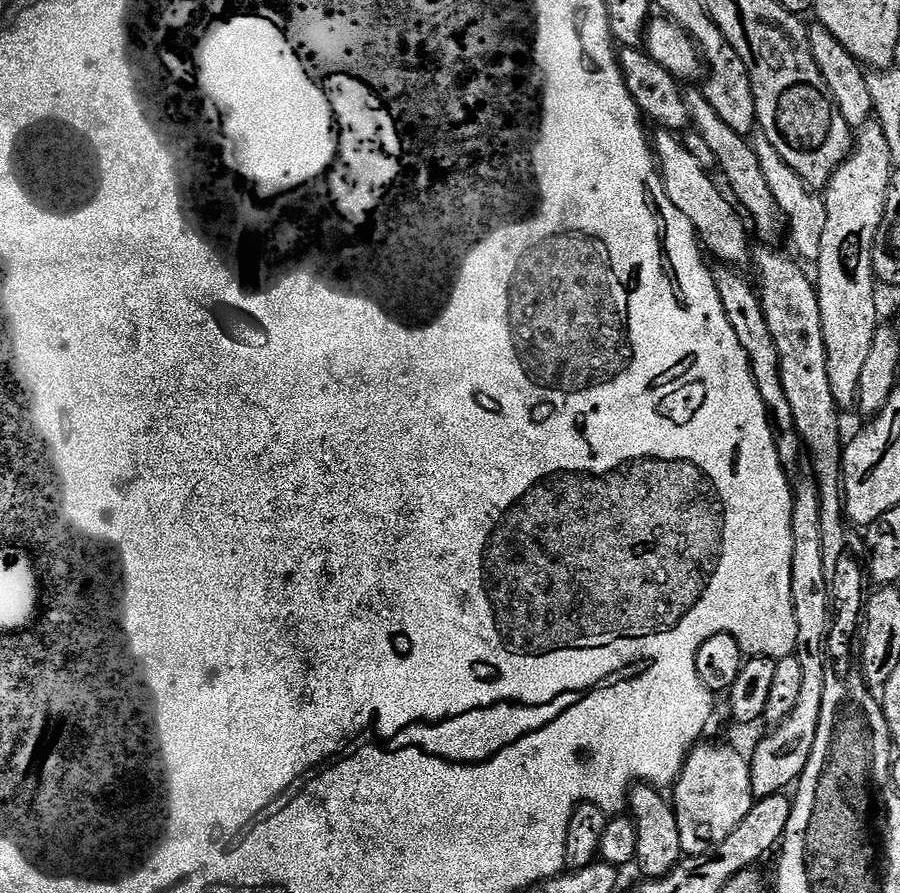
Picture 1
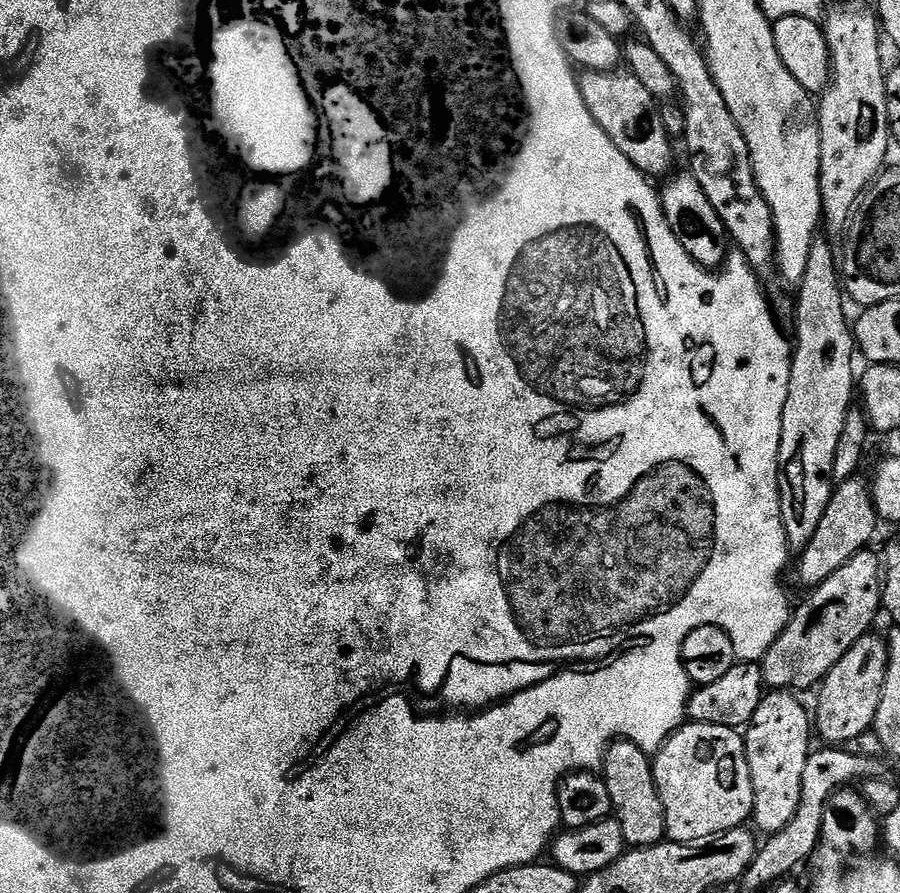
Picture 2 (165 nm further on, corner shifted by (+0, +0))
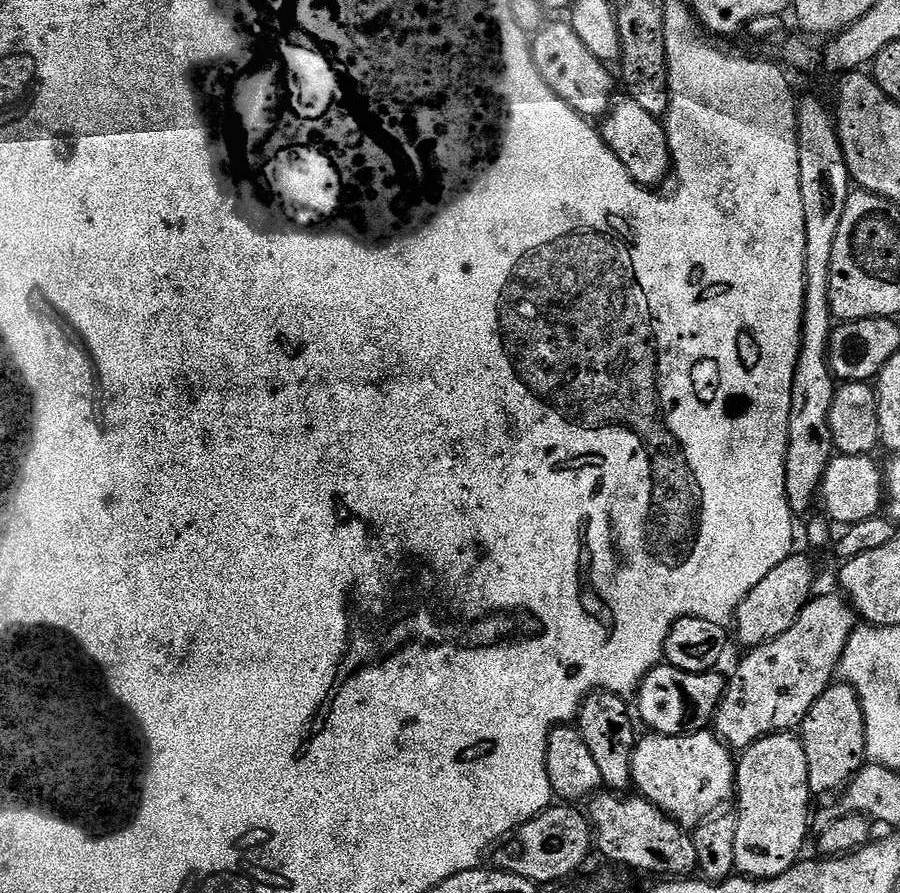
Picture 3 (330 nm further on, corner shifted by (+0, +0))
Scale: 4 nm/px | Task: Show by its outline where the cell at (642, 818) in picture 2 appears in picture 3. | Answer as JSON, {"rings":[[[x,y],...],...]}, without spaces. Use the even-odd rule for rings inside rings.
{"rings":[[[597,690],[590,693],[580,706],[578,727],[594,763],[602,773],[603,787],[608,790],[624,790],[624,787],[629,787],[632,784],[632,752],[636,749],[638,739],[637,725],[629,701],[613,692]]]}

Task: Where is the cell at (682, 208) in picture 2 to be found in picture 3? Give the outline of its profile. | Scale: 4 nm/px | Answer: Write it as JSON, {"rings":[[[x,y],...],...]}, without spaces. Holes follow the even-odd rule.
{"rings":[[[627,98],[620,99],[613,103],[599,121],[598,135],[636,184],[655,189],[656,184],[667,178],[668,171],[672,168],[672,148],[668,145],[668,136],[664,133],[663,126],[660,125],[663,123],[657,117],[646,114],[646,110],[638,106],[638,102]]]}

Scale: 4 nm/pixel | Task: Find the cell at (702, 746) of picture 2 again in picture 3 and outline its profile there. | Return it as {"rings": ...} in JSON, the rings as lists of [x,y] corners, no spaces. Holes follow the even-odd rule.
{"rings":[[[705,730],[702,732],[689,732],[686,736],[657,736],[655,734],[644,734],[637,739],[636,749],[632,752],[632,784],[634,785],[635,791],[639,795],[643,796],[645,800],[652,803],[655,808],[661,808],[665,814],[676,821],[681,828],[685,830],[691,830],[696,825],[701,824],[703,820],[707,820],[709,816],[713,815],[717,811],[716,808],[719,804],[724,804],[733,799],[734,789],[736,786],[736,765],[734,763],[734,756],[730,751],[728,744],[720,738],[720,736],[713,734],[711,731]]]}

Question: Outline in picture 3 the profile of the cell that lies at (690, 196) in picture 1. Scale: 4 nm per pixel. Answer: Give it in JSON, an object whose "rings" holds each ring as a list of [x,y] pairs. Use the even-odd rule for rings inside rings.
{"rings":[[[545,23],[535,34],[530,47],[532,61],[538,66],[538,74],[542,74],[546,86],[550,86],[550,90],[554,90],[554,94],[558,94],[558,98],[562,98],[562,102],[566,102],[579,116],[600,118],[612,107],[616,88],[618,92],[617,77],[607,63],[600,61],[586,48],[571,23]]]}

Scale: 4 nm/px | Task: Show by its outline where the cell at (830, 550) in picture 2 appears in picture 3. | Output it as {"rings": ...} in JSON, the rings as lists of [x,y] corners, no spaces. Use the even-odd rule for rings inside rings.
{"rings":[[[793,554],[778,562],[778,566],[774,566],[774,570],[770,570],[770,574],[766,574],[766,578],[762,578],[762,582],[758,582],[754,590],[750,590],[746,598],[736,607],[735,643],[737,640],[742,649],[751,650],[760,644],[768,644],[786,633],[786,630],[794,625],[799,612],[812,600],[814,592],[811,592],[811,588],[815,580],[816,572],[812,569],[811,562],[804,556]]]}

